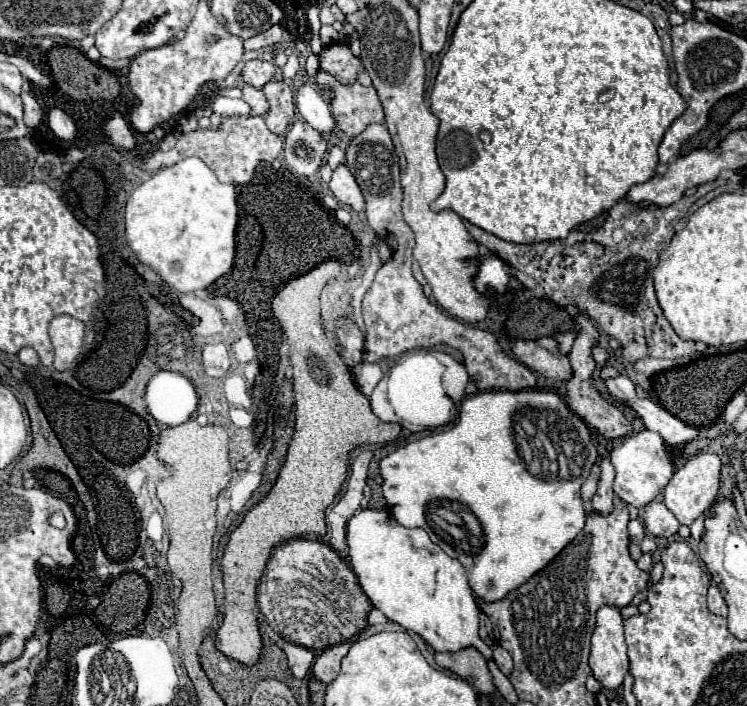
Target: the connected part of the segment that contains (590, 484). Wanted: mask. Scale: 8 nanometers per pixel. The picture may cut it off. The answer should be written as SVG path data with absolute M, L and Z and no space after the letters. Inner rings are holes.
M595 463L593 467L591 467L591 473L589 473L589 477L587 477L587 481L583 483L583 487L581 487L581 497L583 497L583 501L589 505L589 501L591 501L591 497L595 495L595 489L597 489L597 481L599 481L599 465Z

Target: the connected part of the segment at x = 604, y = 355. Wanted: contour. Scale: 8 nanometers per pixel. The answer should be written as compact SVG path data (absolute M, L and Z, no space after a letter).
M595 345L595 347L593 347L593 351L591 351L591 355L593 355L593 359L595 359L595 365L597 365L595 373L601 373L601 369L607 365L607 359L609 359L609 353L607 353L607 349L603 349L603 347Z

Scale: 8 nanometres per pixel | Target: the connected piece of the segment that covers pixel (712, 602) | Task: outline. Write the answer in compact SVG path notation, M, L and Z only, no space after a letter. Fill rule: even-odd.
M711 585L709 587L709 595L707 595L707 605L709 605L709 611L715 613L715 615L721 615L721 617L727 617L727 603L719 591L717 585Z

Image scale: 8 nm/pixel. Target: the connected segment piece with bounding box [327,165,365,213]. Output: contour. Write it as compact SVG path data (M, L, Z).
M339 165L337 169L333 169L333 177L331 177L331 181L327 185L329 185L329 191L337 197L337 201L349 205L357 213L363 211L365 201L363 201L361 189L355 183L355 177L347 169L347 165Z

